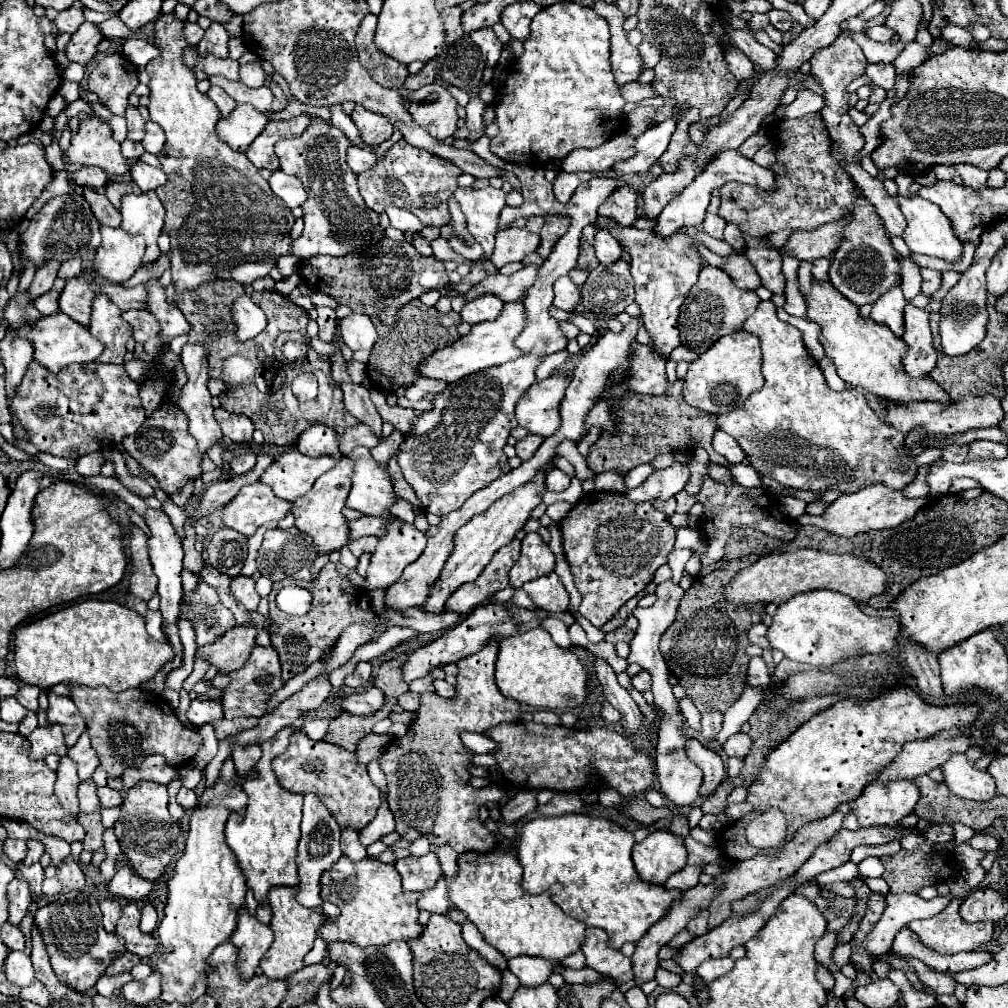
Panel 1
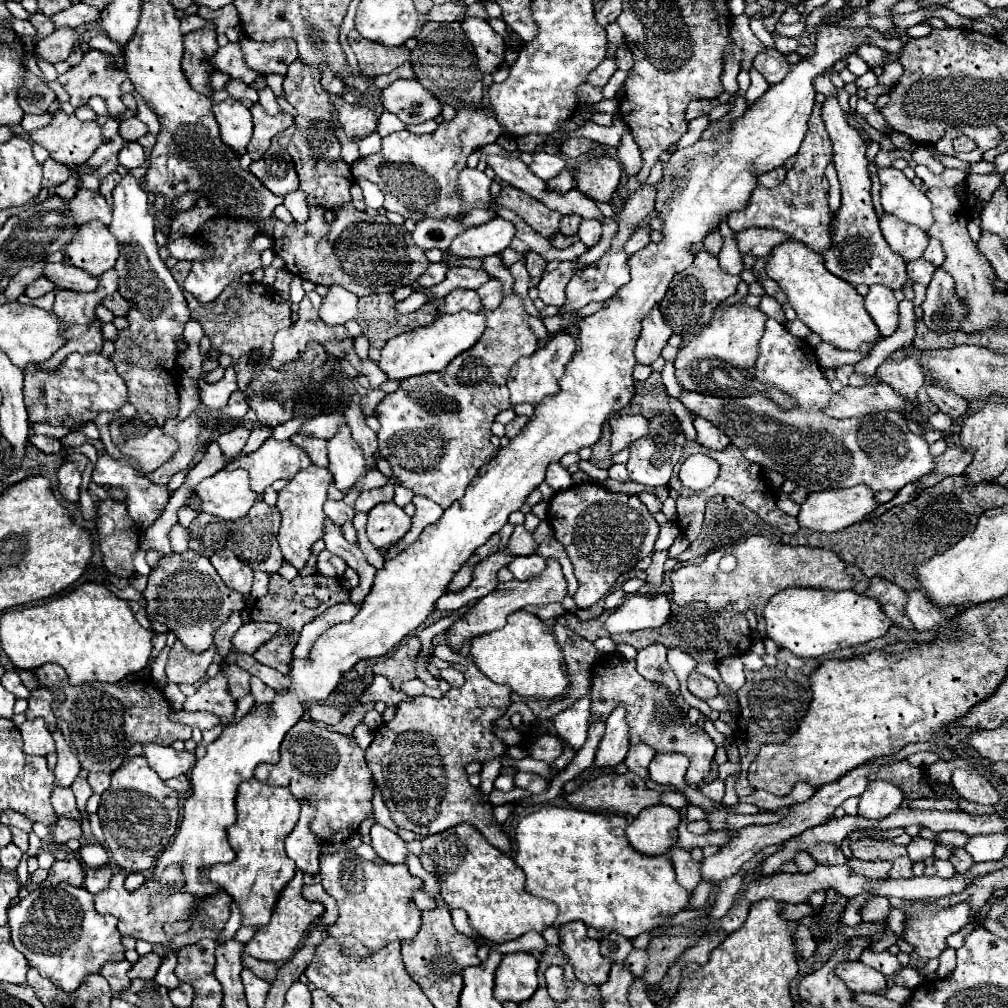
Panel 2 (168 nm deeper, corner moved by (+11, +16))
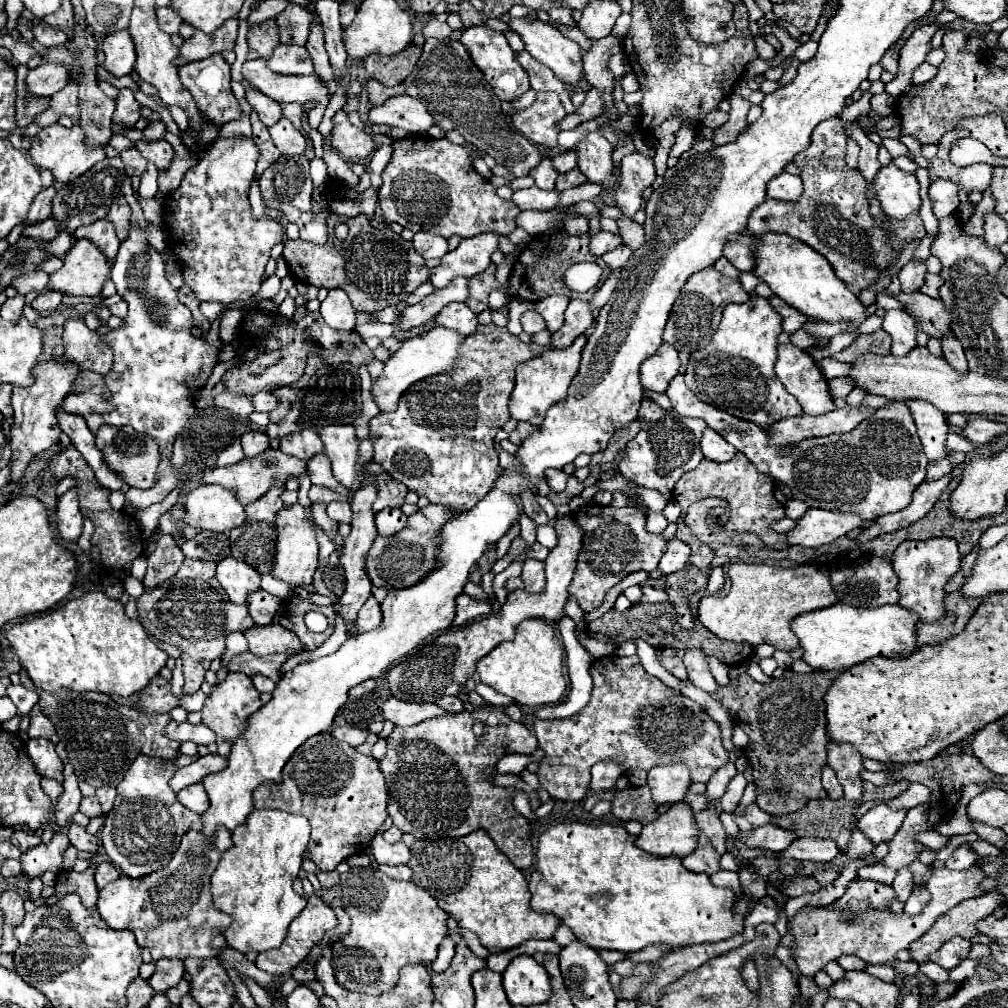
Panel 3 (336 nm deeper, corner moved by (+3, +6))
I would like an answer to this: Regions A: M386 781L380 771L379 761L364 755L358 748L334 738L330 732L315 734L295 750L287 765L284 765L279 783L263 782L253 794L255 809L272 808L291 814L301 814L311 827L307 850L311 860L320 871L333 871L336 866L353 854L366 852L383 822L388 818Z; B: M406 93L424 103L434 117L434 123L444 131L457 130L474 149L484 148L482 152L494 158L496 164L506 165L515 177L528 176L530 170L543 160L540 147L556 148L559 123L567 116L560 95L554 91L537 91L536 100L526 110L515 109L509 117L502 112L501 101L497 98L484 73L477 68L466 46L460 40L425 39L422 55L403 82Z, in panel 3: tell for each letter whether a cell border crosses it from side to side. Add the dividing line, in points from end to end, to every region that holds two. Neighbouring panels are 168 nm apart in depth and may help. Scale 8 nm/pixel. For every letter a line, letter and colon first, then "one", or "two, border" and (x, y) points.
A: one
B: two, border (509, 117), (510, 124), (518, 132), (534, 144), (540, 146)

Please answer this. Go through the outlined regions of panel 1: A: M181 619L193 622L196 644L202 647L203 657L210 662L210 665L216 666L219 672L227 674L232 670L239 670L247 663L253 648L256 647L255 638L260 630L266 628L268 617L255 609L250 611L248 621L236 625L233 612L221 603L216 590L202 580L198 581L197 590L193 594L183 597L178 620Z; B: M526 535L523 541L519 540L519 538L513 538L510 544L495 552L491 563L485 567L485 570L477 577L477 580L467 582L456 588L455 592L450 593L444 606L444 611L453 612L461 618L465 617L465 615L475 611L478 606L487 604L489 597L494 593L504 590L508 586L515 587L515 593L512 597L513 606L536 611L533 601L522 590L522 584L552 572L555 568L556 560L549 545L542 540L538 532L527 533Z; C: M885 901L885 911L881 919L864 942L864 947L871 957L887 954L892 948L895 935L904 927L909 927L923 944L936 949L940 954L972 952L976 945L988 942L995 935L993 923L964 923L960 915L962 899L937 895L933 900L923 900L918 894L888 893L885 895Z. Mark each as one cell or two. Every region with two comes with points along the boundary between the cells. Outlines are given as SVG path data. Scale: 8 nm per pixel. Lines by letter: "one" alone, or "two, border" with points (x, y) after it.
A: two, border (236, 625), (210, 643), (201, 646)
B: two, border (521, 540), (519, 555), (508, 571), (508, 583), (510, 585)
C: two, border (951, 898), (948, 904), (936, 914), (913, 919), (908, 926)

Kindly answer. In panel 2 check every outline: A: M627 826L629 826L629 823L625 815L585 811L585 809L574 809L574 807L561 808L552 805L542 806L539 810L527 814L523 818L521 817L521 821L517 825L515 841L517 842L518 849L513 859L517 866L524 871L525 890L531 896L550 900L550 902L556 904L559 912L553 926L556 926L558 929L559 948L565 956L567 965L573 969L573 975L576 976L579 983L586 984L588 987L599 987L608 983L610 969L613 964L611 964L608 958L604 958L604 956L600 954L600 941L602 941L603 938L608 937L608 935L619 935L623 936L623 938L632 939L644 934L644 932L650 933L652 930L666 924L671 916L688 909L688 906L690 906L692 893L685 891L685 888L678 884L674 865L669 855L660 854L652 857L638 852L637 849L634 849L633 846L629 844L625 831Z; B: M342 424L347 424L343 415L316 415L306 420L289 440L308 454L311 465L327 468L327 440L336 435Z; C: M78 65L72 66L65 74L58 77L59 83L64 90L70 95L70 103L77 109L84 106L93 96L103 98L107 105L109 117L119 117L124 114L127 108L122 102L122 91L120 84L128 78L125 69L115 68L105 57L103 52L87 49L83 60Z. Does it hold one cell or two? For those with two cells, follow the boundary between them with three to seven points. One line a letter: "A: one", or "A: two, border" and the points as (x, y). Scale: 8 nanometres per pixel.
A: two, border (558, 929), (563, 923), (579, 920), (586, 927), (586, 933), (599, 941)
B: two, border (296, 433), (311, 435), (326, 441)
C: one

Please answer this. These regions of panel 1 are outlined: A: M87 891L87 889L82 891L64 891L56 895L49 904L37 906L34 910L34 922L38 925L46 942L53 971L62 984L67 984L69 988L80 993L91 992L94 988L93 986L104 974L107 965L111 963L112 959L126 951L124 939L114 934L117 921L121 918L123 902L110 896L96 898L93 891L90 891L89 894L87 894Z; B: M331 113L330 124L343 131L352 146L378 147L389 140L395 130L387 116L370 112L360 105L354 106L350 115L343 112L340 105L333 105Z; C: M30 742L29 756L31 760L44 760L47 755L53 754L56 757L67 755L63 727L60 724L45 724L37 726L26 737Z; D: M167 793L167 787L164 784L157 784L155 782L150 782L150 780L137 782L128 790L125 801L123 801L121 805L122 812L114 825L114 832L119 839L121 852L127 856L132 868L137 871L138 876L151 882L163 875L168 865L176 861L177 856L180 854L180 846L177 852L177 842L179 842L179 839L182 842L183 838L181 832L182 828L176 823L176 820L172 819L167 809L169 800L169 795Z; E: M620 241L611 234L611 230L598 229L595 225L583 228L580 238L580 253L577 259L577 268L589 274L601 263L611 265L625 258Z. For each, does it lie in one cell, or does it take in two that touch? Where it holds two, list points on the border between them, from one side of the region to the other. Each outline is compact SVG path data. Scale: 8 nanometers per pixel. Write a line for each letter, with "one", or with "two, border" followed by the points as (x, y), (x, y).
A: two, border (99, 898), (102, 926), (106, 931), (113, 933)
B: two, border (350, 115), (358, 130), (364, 144)
C: one
D: one
E: two, border (597, 228), (593, 236), (592, 248), (600, 262)

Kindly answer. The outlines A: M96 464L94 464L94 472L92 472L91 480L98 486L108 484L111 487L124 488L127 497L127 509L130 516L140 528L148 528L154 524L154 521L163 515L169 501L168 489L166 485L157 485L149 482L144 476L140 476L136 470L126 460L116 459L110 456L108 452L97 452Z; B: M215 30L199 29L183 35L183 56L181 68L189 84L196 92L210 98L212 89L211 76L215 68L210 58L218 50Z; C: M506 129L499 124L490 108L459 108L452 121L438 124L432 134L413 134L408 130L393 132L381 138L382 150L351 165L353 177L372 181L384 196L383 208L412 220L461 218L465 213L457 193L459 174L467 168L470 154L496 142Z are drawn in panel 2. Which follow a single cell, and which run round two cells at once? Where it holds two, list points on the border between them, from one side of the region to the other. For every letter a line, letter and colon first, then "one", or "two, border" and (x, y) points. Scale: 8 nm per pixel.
A: one
B: one
C: one

